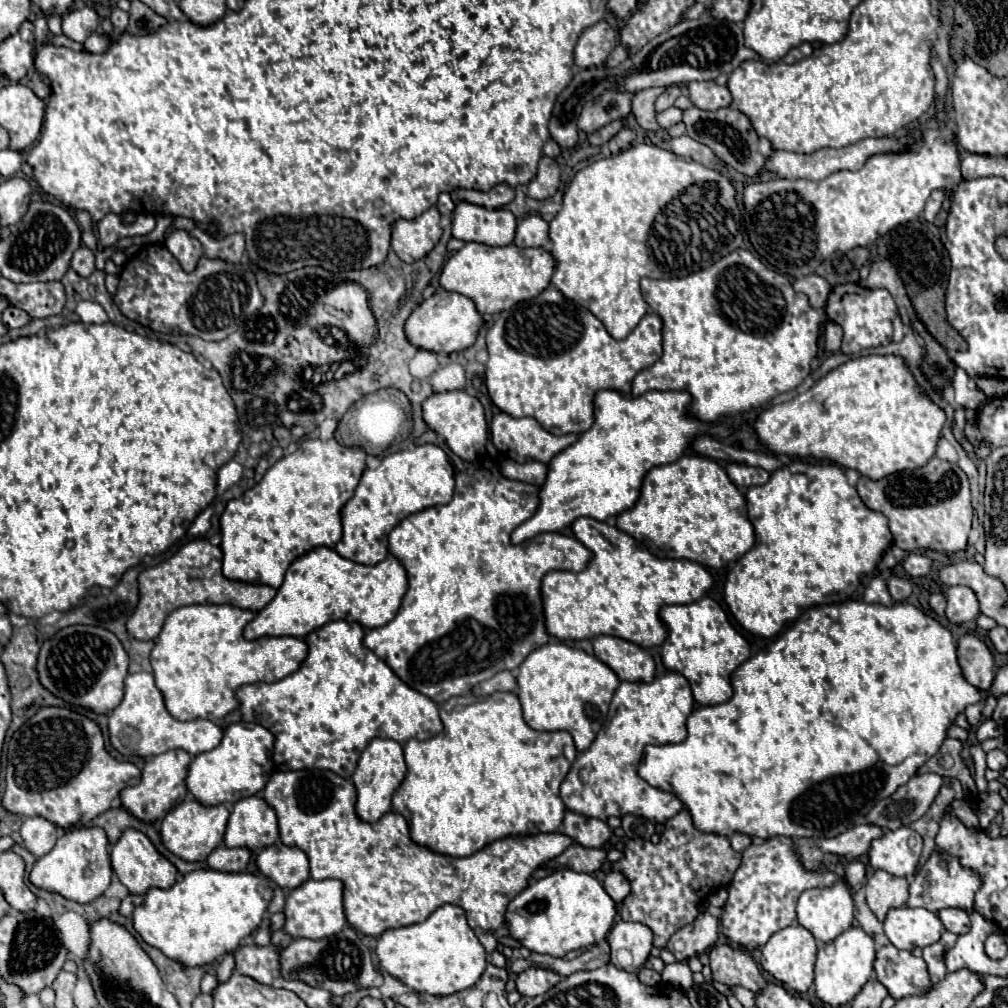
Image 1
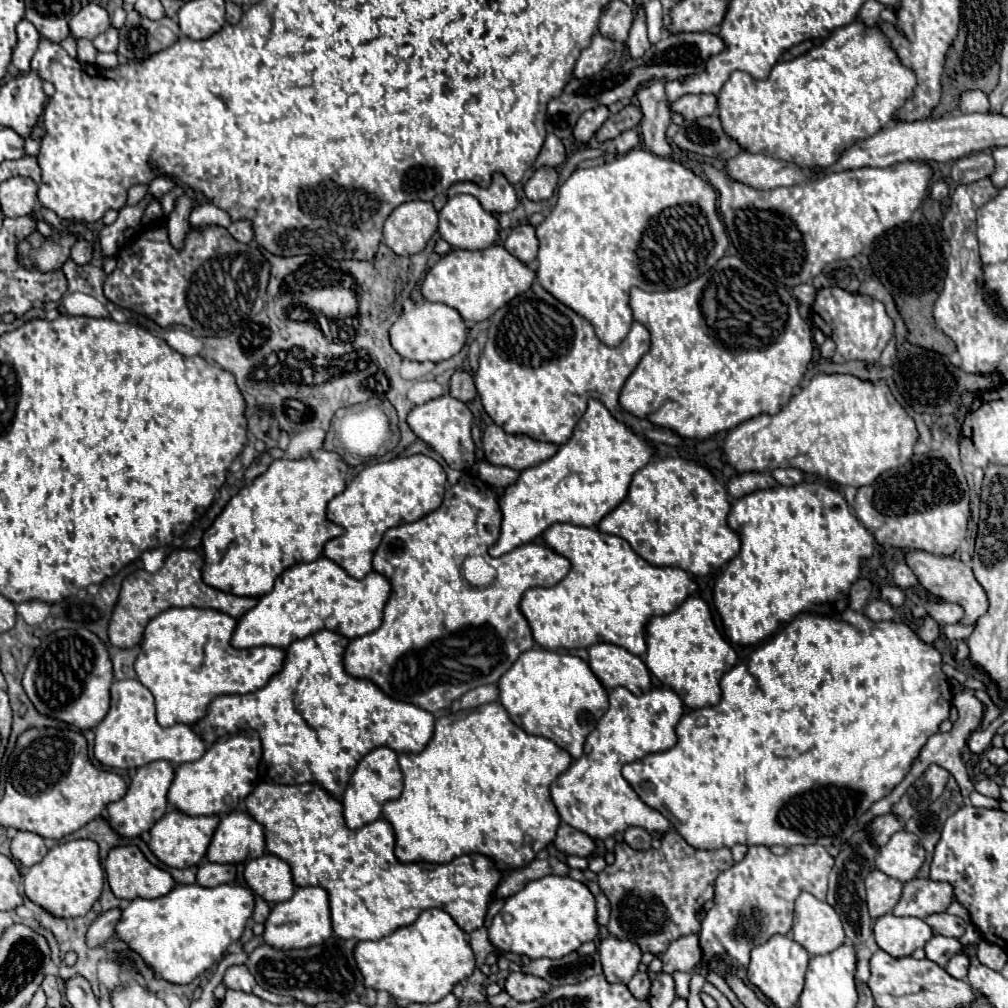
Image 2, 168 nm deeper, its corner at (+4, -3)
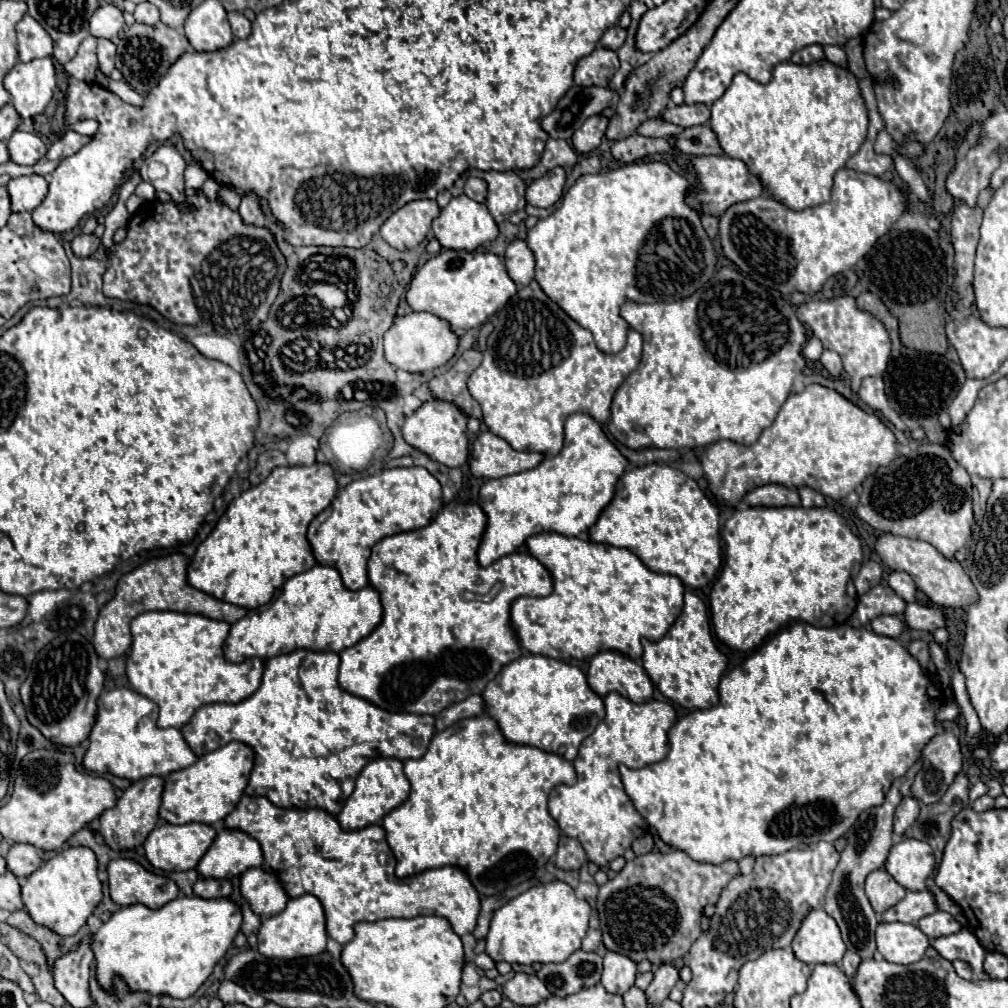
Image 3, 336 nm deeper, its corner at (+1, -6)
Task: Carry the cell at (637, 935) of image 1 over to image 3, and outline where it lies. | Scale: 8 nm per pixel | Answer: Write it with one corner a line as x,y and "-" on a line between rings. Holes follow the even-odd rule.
606,952
604,956
604,972
602,972
602,986
610,994
624,994
628,988
634,986
636,978
636,962
630,958
616,954
616,952

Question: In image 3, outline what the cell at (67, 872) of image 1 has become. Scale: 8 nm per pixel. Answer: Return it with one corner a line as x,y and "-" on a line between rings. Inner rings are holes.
82,846
62,850
26,878
22,900
36,924
46,926
60,936
74,936
102,900
102,884
98,880
98,862
94,852

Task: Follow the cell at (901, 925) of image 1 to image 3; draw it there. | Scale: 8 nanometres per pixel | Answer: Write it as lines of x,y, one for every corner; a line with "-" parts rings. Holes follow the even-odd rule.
880,922
876,930
878,952
894,964
918,962
930,946
928,936
914,924

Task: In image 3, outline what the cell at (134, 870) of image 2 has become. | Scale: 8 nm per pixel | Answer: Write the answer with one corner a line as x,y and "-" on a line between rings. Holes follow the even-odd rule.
112,860
108,876
110,896
120,906
144,904
148,908
162,908
180,894
176,882
144,870
134,860

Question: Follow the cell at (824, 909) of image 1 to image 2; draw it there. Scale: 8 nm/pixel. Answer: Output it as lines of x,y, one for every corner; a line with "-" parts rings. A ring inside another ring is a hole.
801,893
795,901
793,939
801,943
809,955
825,955
845,941
839,913
825,901
809,893

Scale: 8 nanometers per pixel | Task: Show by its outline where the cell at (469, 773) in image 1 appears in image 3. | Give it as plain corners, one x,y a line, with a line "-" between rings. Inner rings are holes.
488,714
466,718
448,730
434,734
428,752
418,760
406,760
404,772
410,782
410,796
404,804
388,812
382,820
386,842
396,858
396,876
406,878
424,870
456,866
470,876
480,896
496,896
534,876
538,868
556,852
560,830
548,814
548,794
558,784
574,784
574,766
534,746
510,744
504,740
498,724

